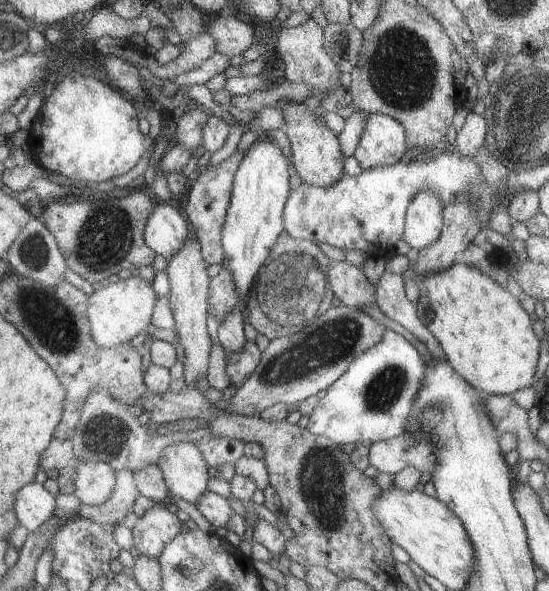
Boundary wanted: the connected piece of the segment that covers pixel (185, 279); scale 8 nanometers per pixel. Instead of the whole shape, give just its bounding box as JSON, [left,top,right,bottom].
[165,228,211,388]

